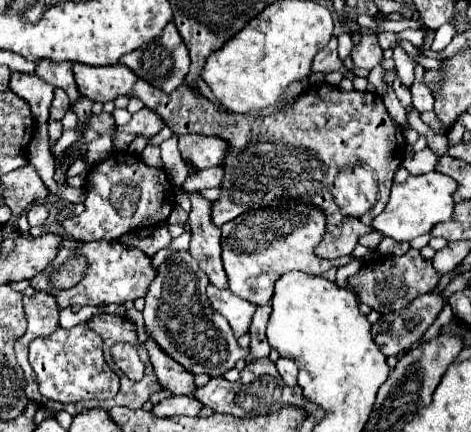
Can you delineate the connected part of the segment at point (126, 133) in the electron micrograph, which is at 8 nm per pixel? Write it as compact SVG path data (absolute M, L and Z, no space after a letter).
M144 107L142 111L134 113L132 115L132 121L124 127L116 127L116 139L114 139L114 147L120 149L120 151L126 151L128 149L128 143L142 135L146 139L154 137L156 133L160 133L164 129L164 121L162 117L154 111L154 109L148 109Z

